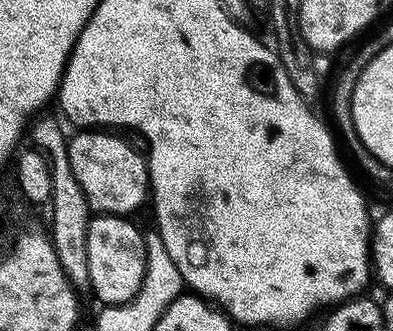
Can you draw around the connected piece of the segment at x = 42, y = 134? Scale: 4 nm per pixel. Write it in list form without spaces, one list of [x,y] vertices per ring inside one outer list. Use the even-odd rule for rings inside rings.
[[[40,118],[31,125],[30,140],[34,143],[35,151],[47,158],[48,165],[52,167],[52,177],[54,178],[54,194],[50,211],[52,211],[52,229],[50,235],[52,244],[58,254],[58,262],[62,262],[62,270],[70,278],[70,282],[75,286],[77,293],[88,294],[92,291],[90,282],[90,246],[88,245],[88,235],[90,226],[94,219],[94,213],[82,186],[78,186],[78,178],[74,178],[74,170],[70,166],[70,154],[68,153],[69,137],[64,136],[60,129],[61,121],[44,120]]]

